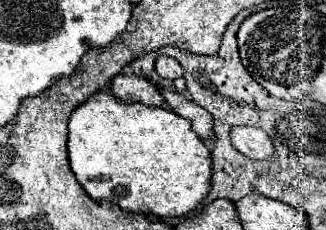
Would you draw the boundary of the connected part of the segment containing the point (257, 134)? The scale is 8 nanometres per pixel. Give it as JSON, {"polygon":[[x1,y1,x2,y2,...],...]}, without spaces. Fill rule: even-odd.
{"polygon":[[235,127,231,131,231,143,249,159,271,159,275,153,269,135,259,127]]}

